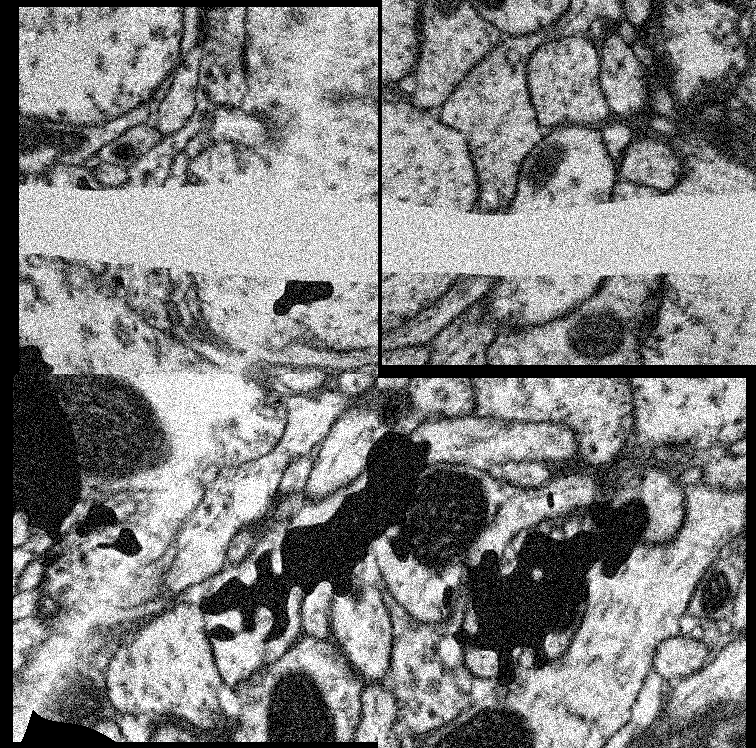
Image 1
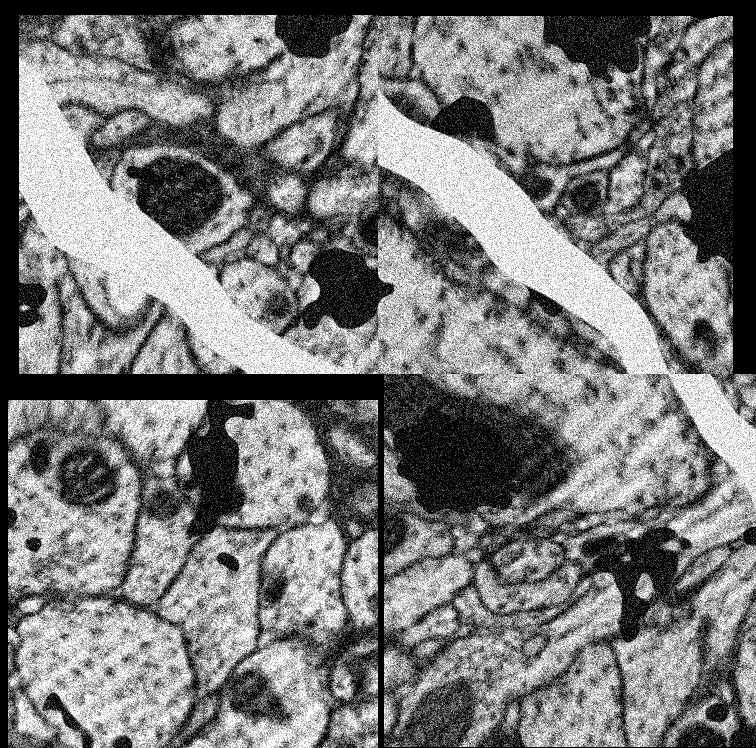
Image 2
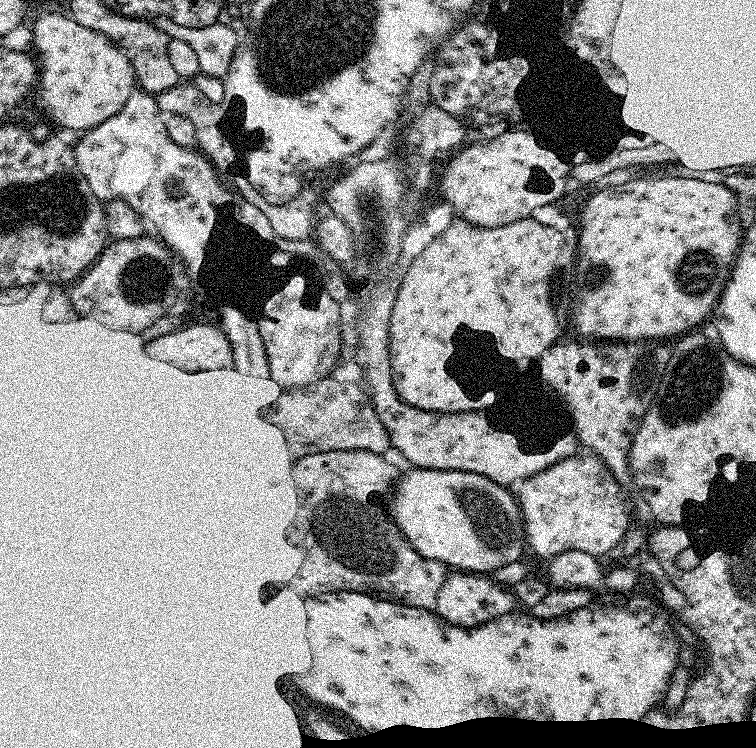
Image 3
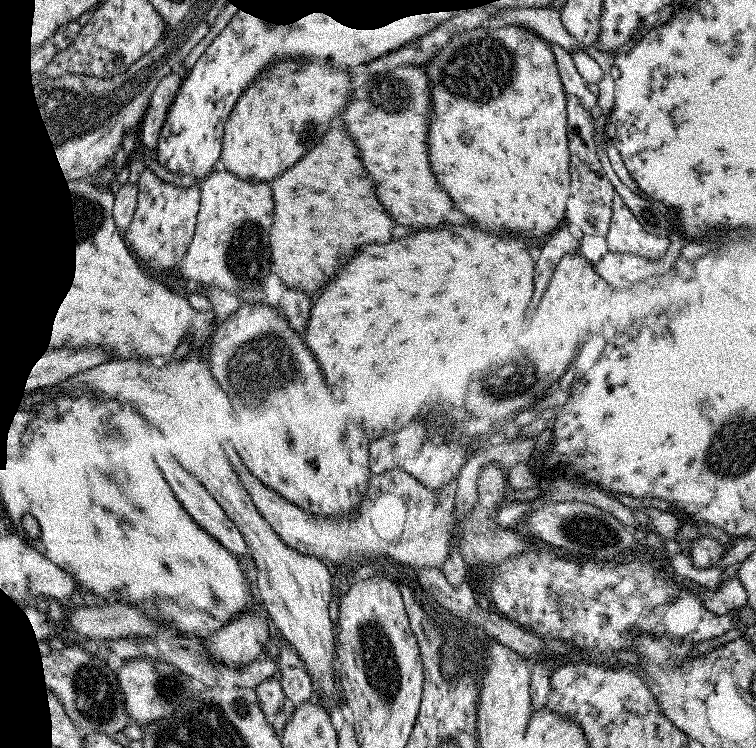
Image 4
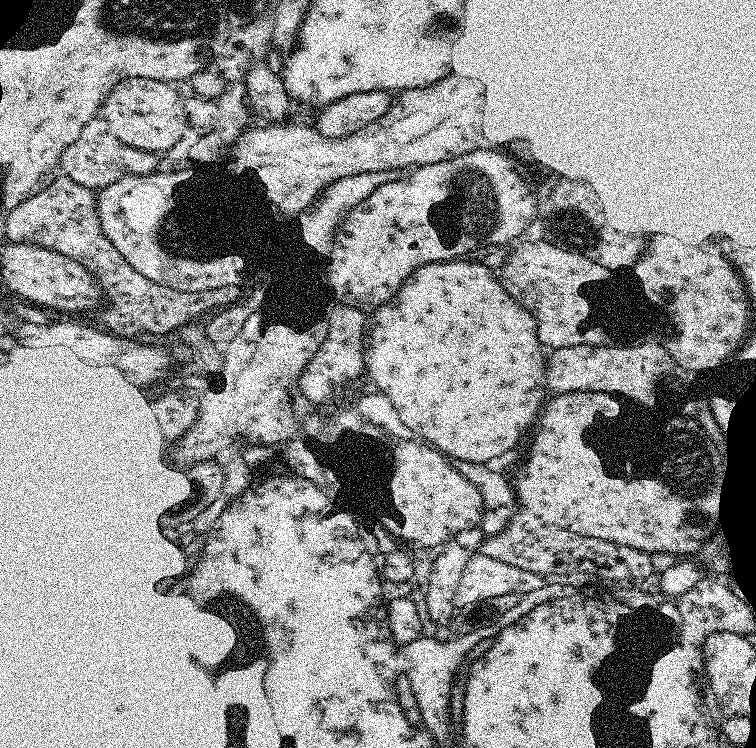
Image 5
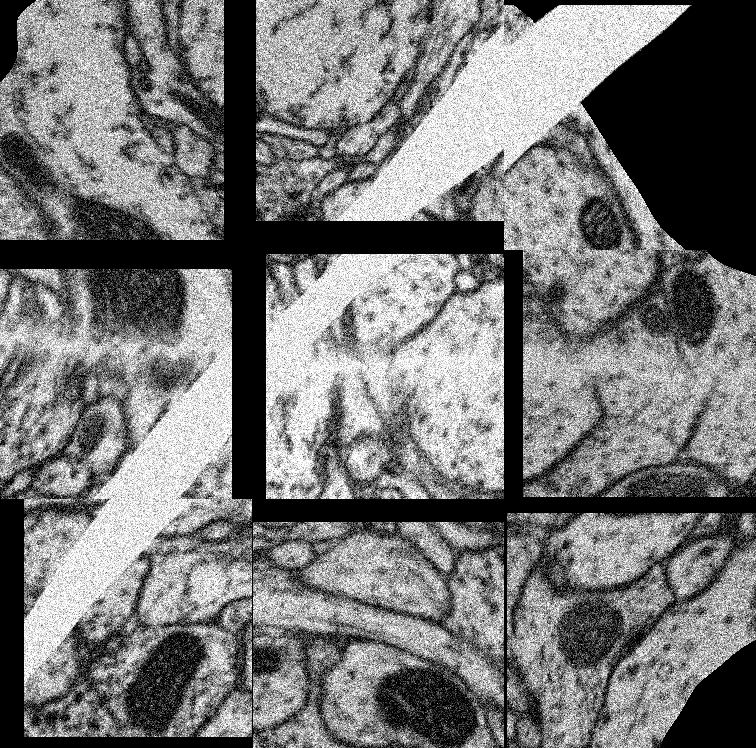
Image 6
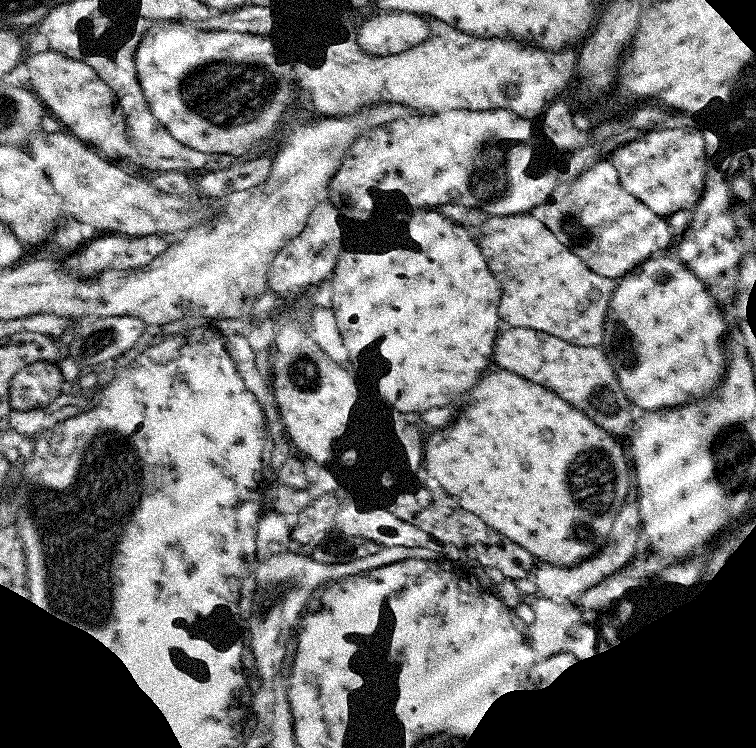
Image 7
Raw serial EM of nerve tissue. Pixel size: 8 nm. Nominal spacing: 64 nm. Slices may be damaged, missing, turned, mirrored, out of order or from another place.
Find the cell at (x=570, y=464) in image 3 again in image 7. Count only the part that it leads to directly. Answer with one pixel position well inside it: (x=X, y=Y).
(x=612, y=231)

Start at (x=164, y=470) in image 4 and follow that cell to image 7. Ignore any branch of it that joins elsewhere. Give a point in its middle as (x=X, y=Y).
(x=389, y=33)

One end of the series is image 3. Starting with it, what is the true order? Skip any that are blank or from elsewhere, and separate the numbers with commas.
3, 6, 1, 2, 7, 5, 4

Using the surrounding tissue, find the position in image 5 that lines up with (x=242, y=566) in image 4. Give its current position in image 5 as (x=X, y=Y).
(x=316, y=117)

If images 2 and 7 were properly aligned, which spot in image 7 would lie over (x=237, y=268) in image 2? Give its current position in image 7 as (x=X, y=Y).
(x=231, y=3)

